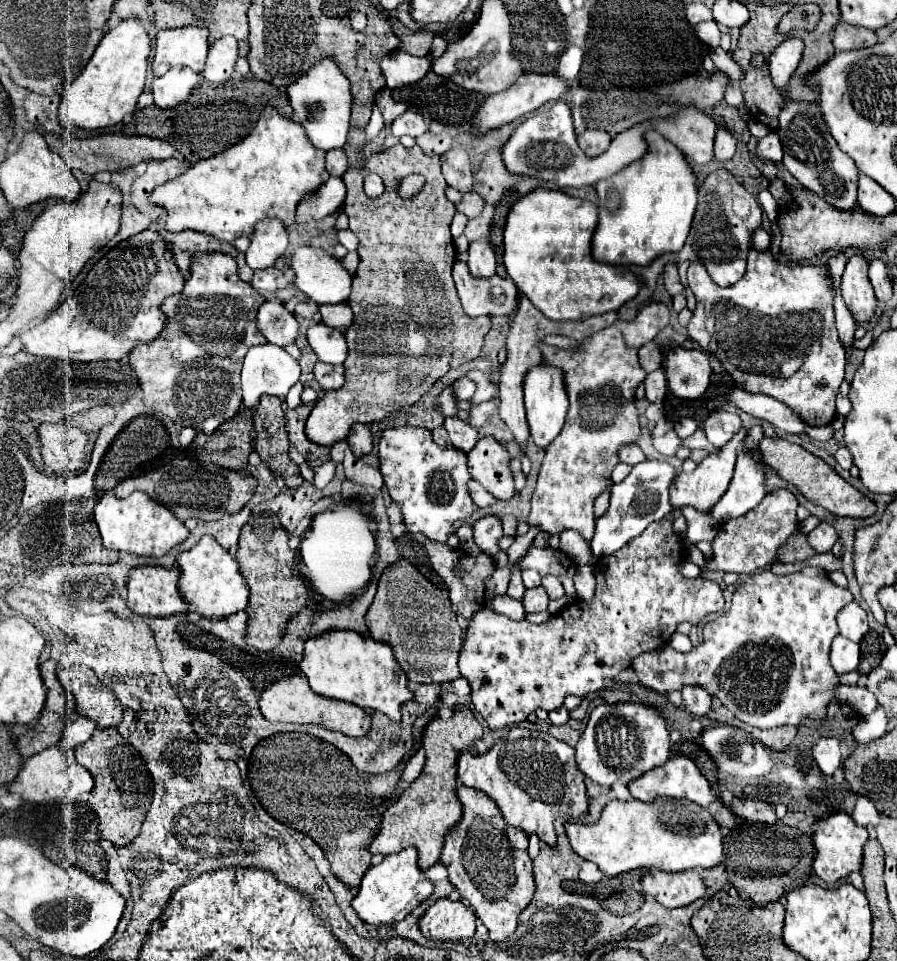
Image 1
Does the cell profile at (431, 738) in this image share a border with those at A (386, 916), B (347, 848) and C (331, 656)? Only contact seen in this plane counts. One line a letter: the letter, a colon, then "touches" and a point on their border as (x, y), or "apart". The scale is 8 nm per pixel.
A: touches (417, 855)
B: touches (375, 833)
C: apart

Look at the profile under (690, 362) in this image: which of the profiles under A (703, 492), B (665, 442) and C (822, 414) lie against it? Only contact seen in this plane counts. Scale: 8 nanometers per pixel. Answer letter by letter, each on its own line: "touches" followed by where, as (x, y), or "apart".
A: apart
B: apart
C: touches (701, 348)

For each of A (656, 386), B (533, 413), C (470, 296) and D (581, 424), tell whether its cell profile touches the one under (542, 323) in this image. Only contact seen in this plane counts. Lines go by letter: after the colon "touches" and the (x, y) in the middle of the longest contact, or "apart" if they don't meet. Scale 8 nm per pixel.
A: apart
B: touches (523, 399)
C: touches (517, 305)
D: touches (599, 329)

